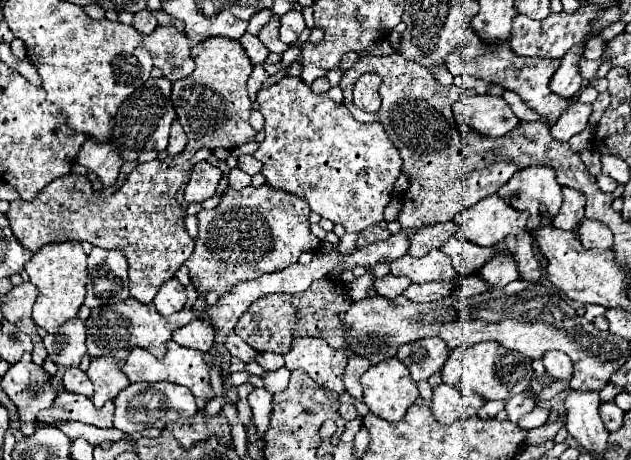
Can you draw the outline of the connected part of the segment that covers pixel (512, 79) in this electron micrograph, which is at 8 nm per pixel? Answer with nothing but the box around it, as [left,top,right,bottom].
[456,27,570,125]

